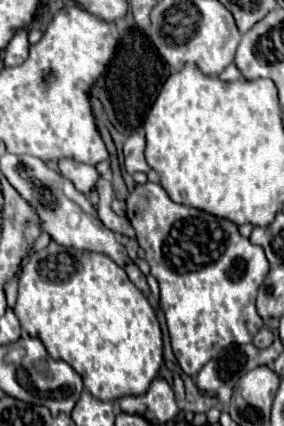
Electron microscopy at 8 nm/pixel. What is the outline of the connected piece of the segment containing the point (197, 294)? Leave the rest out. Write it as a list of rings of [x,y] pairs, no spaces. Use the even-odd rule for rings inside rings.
[[[144,183],[128,197],[128,219],[136,231],[138,245],[144,249],[144,259],[150,265],[150,273],[160,285],[160,305],[166,315],[172,351],[182,371],[194,377],[212,357],[232,343],[252,343],[252,337],[264,327],[264,321],[256,313],[256,291],[268,275],[268,259],[260,245],[250,243],[238,233],[238,227],[228,219],[218,219],[194,207],[174,203],[162,185]]]

